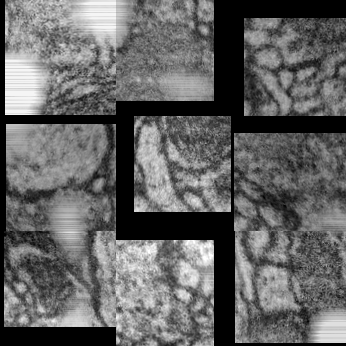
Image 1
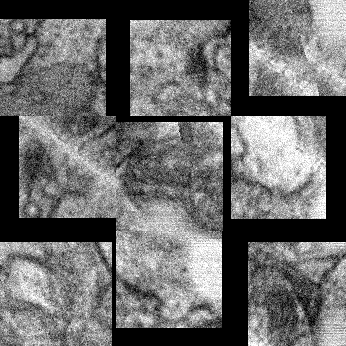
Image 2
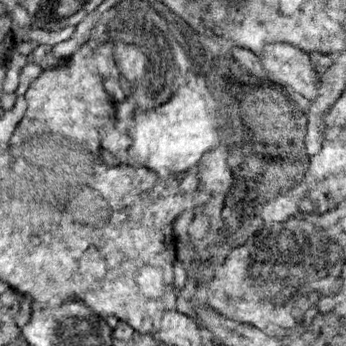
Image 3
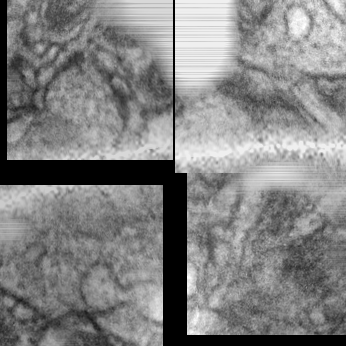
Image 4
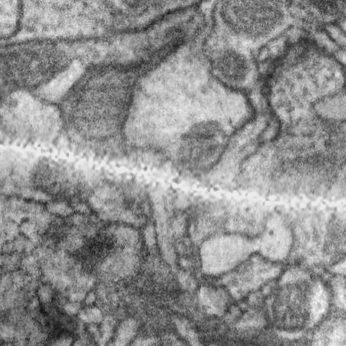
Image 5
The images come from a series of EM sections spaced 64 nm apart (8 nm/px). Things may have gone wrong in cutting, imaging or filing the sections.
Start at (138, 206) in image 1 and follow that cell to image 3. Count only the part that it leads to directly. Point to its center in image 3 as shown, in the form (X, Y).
(177, 329)

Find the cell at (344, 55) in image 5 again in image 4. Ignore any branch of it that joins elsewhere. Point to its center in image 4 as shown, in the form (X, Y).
(46, 76)

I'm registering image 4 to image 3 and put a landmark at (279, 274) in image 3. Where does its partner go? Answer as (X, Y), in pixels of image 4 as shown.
(314, 276)

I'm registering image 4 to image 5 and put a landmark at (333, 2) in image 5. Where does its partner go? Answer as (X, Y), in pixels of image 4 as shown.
(51, 23)

